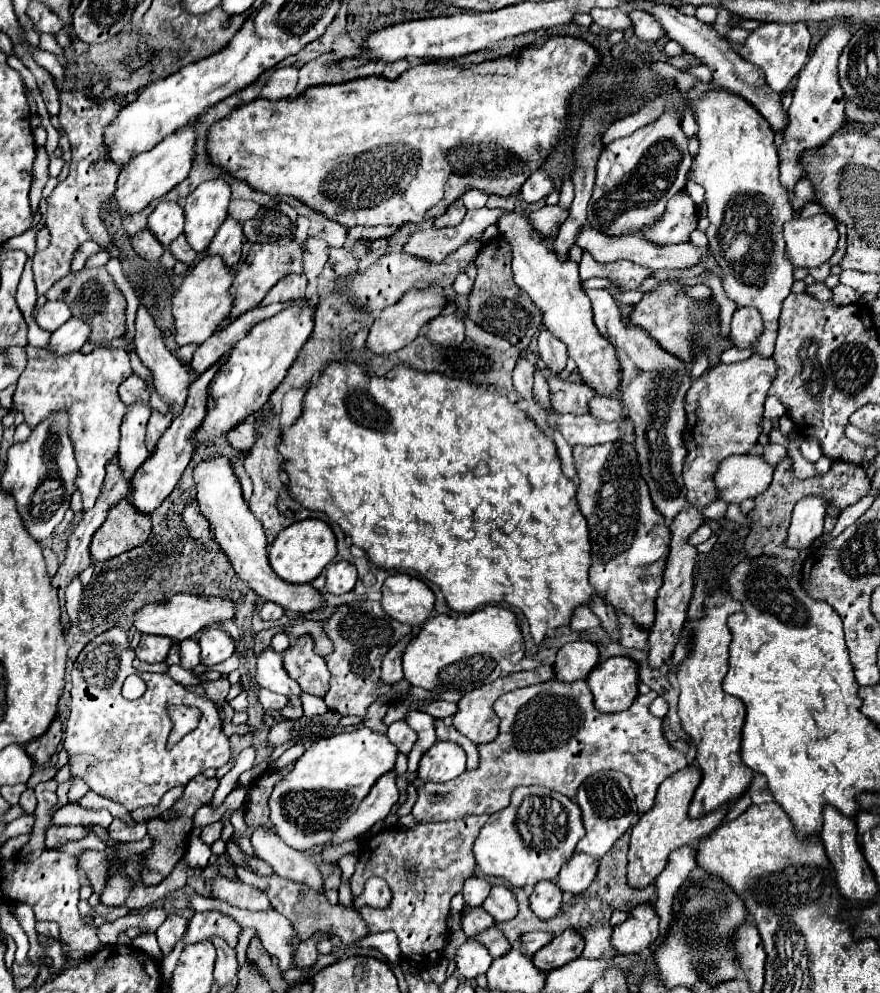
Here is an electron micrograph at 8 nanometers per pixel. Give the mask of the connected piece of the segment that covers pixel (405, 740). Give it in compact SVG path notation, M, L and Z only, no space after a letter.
M395 721L387 727L387 739L397 745L397 749L403 753L403 755L409 755L415 741L417 741L417 733L405 723L405 721Z

